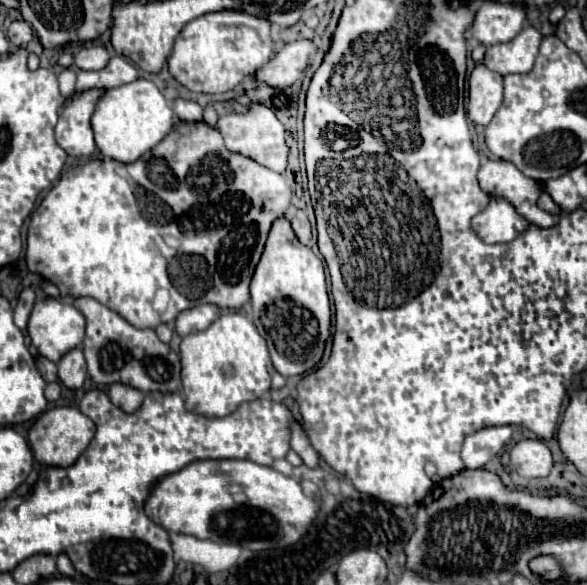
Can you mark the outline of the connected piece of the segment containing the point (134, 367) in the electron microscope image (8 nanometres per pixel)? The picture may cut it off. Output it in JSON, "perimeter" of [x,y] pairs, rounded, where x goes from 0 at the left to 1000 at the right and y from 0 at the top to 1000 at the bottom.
{"perimeter":[[[131,509],[128,526],[148,544],[148,568],[141,581],[141,602],[152,629],[152,643],[165,656],[196,656],[199,650],[220,656],[240,670],[302,670],[308,660],[308,622],[295,595],[267,578],[261,564],[237,564],[223,557],[189,526],[175,523],[162,509]]]}

